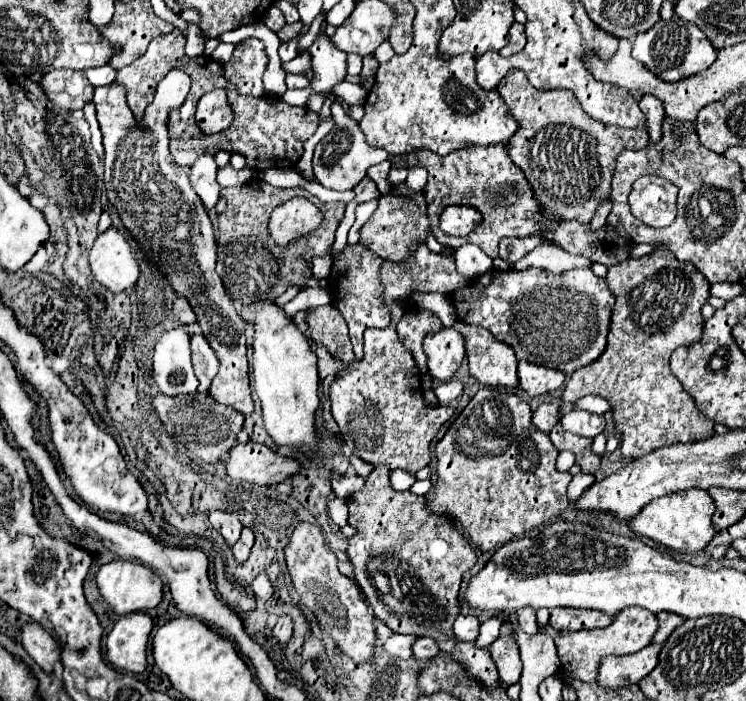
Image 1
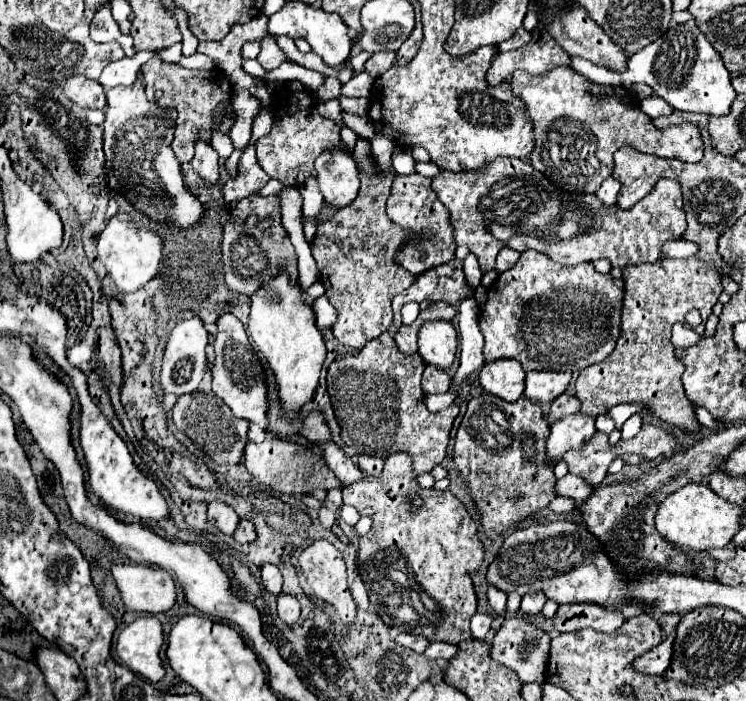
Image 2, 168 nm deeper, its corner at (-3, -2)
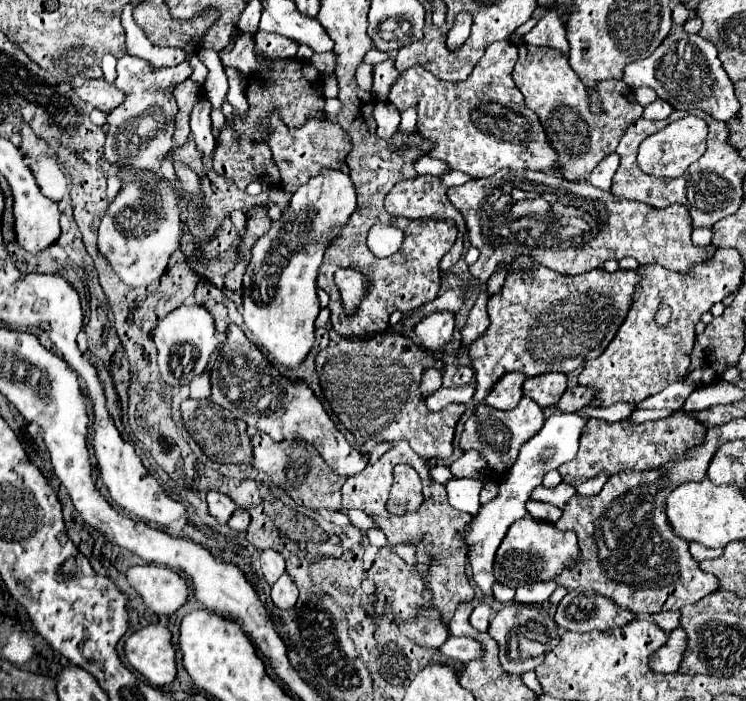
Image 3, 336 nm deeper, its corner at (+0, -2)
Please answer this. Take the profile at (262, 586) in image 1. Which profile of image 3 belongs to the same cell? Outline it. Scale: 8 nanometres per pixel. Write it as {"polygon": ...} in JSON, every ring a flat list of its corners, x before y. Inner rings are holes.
{"polygon":[[263,550,261,552,261,570,263,570,267,584,273,586,273,582,285,572,283,556,279,556,279,552,275,552,275,550]]}

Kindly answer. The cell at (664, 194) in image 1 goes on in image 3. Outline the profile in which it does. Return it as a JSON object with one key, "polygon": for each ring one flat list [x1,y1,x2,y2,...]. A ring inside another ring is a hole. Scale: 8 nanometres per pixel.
{"polygon":[[529,168,527,170,499,170,491,178,469,180,463,186,449,188,447,198,453,202,453,206,465,218,465,224,469,226,467,236,469,236,471,246,479,248,479,252,481,252,479,260,469,266,469,272,481,282,489,280,489,276,495,272,499,262,509,264,519,254,531,254,531,258,535,258,539,264,553,268,561,274,575,276,579,272,601,268,603,262,609,258,621,260,625,256,635,258,639,264,661,264,663,268,671,268,675,272,685,272,691,264,697,264,715,252,713,246,697,248,691,244,691,230,693,230,691,222,689,222,691,216,689,216,687,206,683,206,683,204,671,204,667,208,657,210,657,208,651,208,643,202,631,202,631,200,615,198,611,192,603,192,603,190,591,186,589,182,567,182,561,176,547,174,547,172,535,172],[545,194,559,194,557,220,551,218,551,210,547,210,547,214,529,212,529,216,517,218,517,220,511,216,509,210,517,198,537,200]]}

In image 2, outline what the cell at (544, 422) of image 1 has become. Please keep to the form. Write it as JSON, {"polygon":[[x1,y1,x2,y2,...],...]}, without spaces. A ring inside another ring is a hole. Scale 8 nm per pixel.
{"polygon":[[562,394,558,396,554,402,552,402,552,408,550,408,550,414,548,414,548,422,556,422,564,416,570,416,574,412,580,410,580,402,576,396,570,396,570,394]]}

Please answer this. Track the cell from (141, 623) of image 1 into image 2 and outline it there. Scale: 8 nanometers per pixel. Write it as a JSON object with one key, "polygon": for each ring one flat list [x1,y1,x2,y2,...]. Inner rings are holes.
{"polygon":[[144,616,120,632,116,654,134,674,150,682,160,682,166,674,160,658,162,644,162,624,154,616]]}

